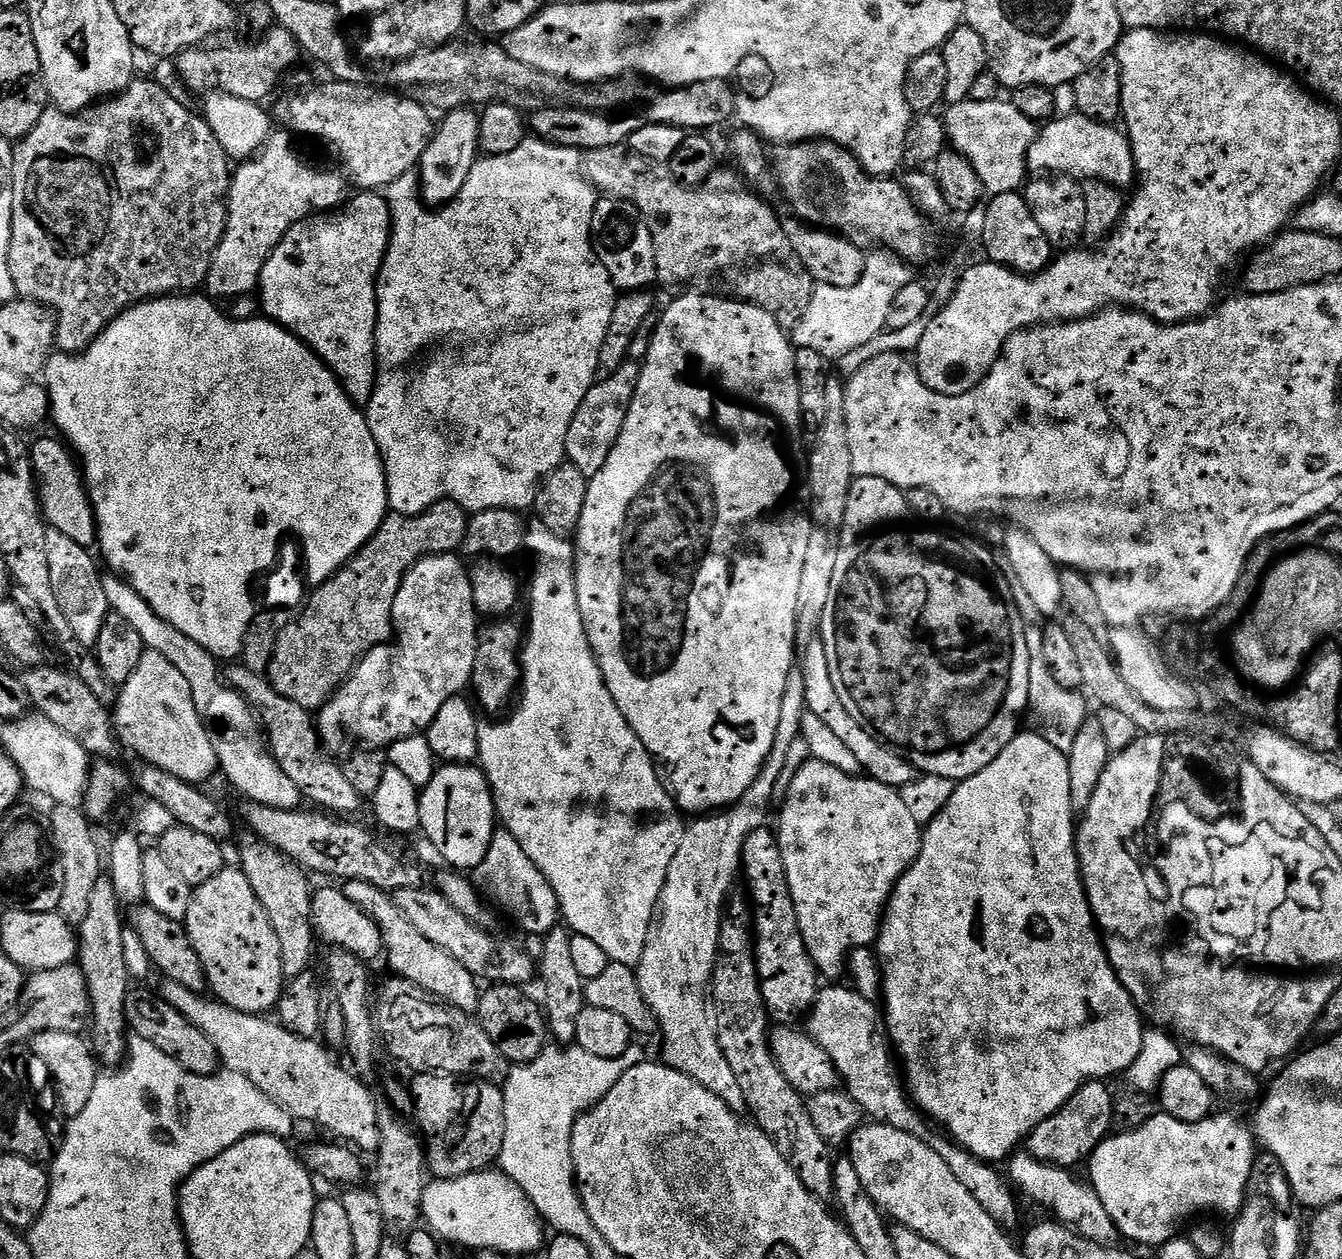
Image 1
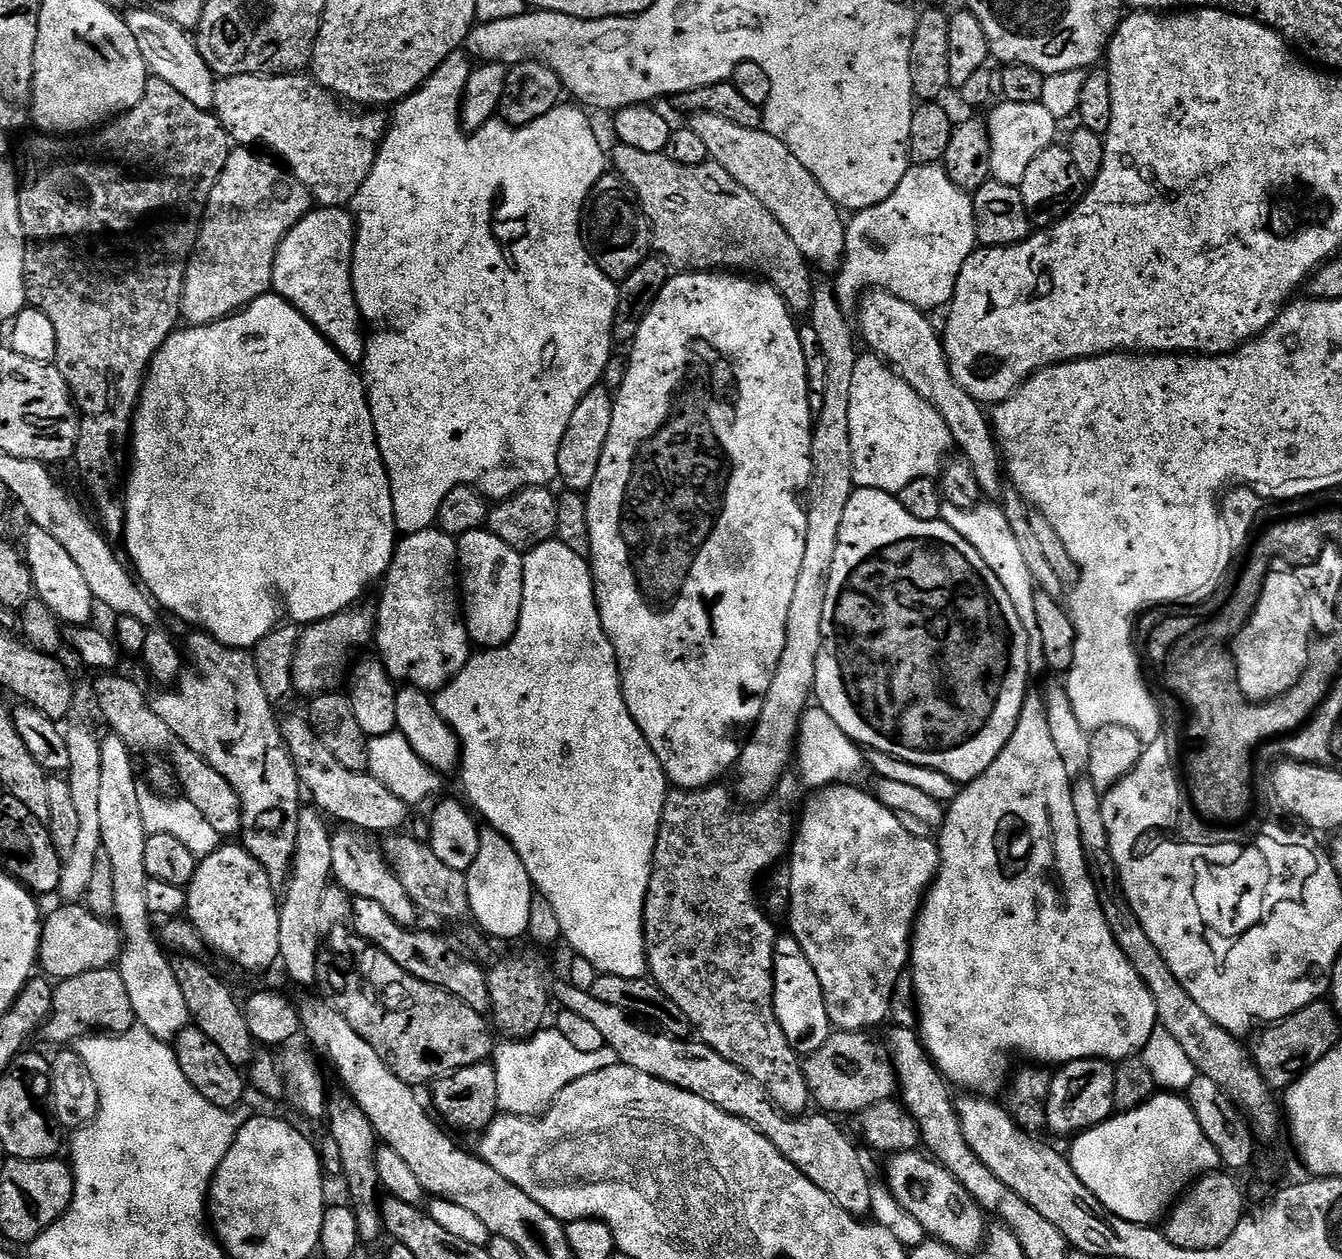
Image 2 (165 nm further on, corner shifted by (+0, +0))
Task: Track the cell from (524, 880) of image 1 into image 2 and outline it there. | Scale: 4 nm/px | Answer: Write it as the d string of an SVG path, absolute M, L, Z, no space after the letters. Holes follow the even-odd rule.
M485 827L480 833L480 852L474 866L468 869L468 889L471 896L471 915L496 938L514 940L525 937L533 914L536 891L528 868L513 844L495 828Z

